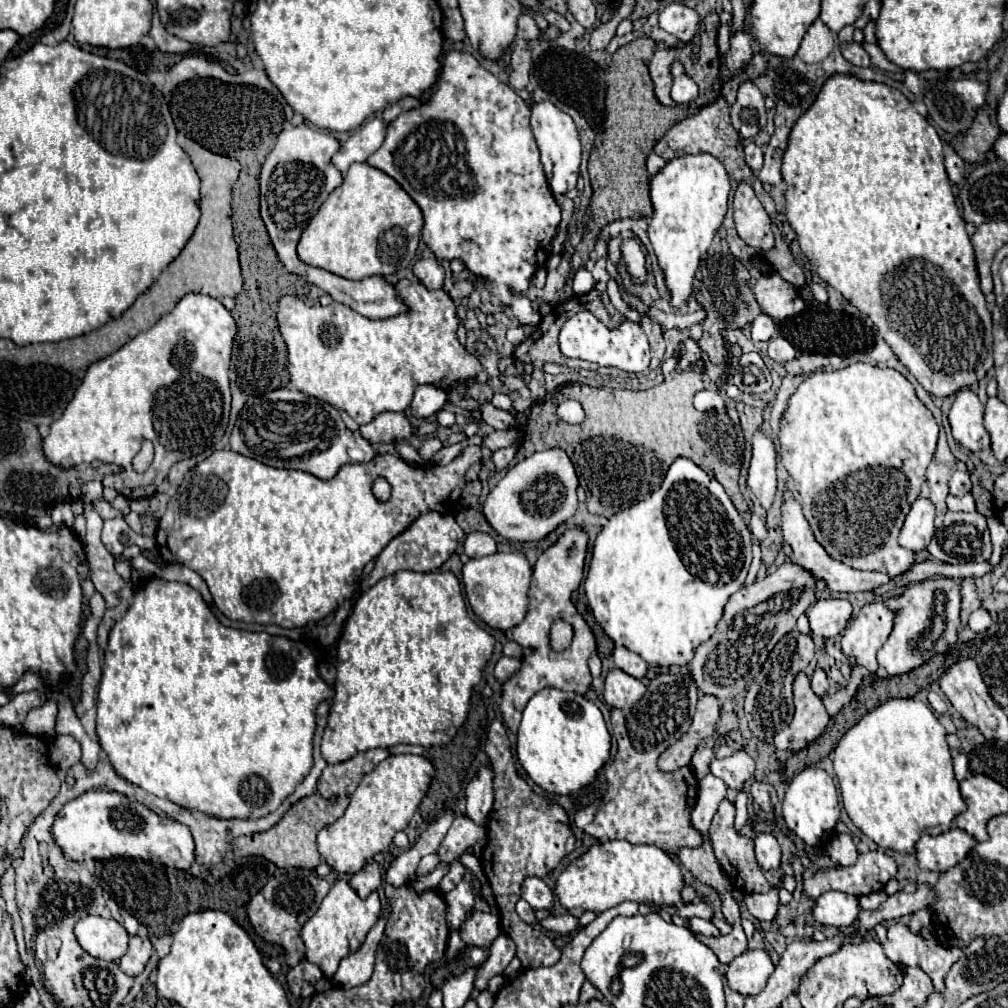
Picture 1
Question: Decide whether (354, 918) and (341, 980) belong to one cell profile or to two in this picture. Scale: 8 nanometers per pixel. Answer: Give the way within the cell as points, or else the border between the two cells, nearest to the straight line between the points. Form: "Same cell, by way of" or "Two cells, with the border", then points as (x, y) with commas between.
Two cells, with the border (331, 979), (336, 973), (340, 962), (346, 956), (354, 954), (356, 950), (360, 949), (368, 932), (377, 924), (383, 911)

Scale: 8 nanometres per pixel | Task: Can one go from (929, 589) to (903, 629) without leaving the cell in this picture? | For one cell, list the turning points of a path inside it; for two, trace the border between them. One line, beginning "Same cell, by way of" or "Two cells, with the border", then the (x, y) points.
Same cell, by way of (924, 612)

